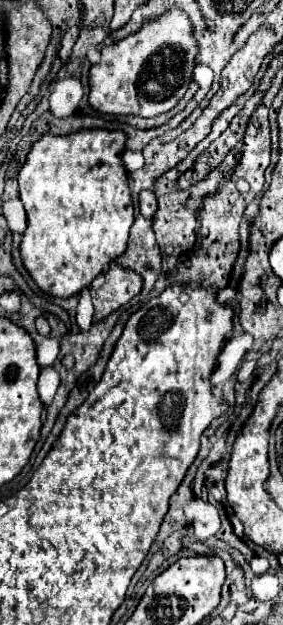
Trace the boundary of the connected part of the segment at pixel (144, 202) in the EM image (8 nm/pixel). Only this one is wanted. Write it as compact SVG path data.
M140 191L138 203L140 203L140 213L142 213L146 219L152 219L154 213L156 213L156 209L158 209L158 201L156 201L154 191Z

